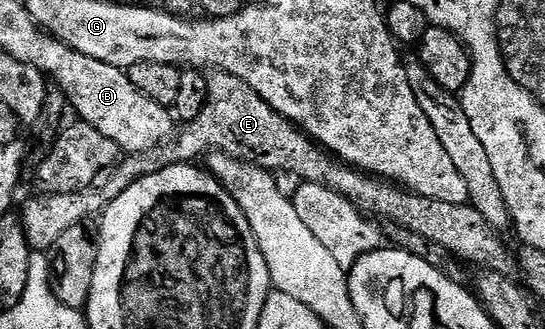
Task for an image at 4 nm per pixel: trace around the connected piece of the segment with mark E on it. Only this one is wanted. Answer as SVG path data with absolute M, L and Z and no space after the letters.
M213 71L210 74L210 77L207 77L205 106L199 115L199 119L182 124L179 131L174 132L173 136L166 139L166 141L160 141L151 151L128 154L113 169L113 178L106 185L86 187L79 193L42 192L41 197L31 198L22 209L19 209L23 231L27 235L27 243L30 249L34 251L40 251L40 249L45 249L45 251L53 250L55 243L59 243L61 236L71 227L86 224L90 219L100 218L105 208L111 203L115 203L115 199L119 199L119 195L123 195L123 191L127 191L127 187L131 187L131 183L135 183L147 175L155 175L160 169L166 169L172 165L188 165L196 162L198 160L196 157L201 155L203 157L210 151L220 151L232 153L233 156L242 159L251 158L253 164L260 165L261 168L270 170L274 174L290 173L291 176L298 177L296 179L298 182L315 183L319 187L327 187L331 191L343 195L354 205L366 210L371 209L375 213L373 215L382 222L389 221L390 226L407 227L411 231L415 231L416 234L423 235L431 245L437 245L439 248L445 249L462 262L470 263L469 261L471 261L477 265L476 267L490 269L496 273L508 274L510 272L509 268L513 265L513 253L509 250L508 243L501 238L504 236L483 215L479 215L479 211L473 205L468 203L463 205L443 203L443 199L424 197L388 179L382 179L354 166L346 165L344 161L334 157L328 149L318 145L301 126L294 125L286 117L279 115L279 111L275 111L275 107L271 107L271 103L263 100L259 95L259 91L251 91L251 87L247 87L247 83L243 83L243 79L220 71Z

